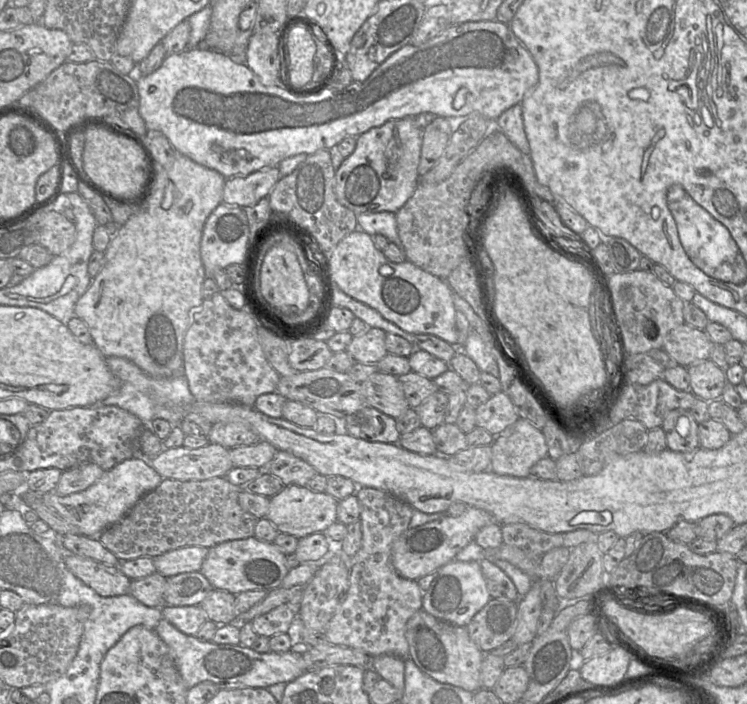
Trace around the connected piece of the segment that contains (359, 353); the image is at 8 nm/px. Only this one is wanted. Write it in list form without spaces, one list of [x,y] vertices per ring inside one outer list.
[[[371,327],[365,334],[353,336],[346,351],[356,363],[377,364],[388,354],[385,344],[386,334],[380,328]]]

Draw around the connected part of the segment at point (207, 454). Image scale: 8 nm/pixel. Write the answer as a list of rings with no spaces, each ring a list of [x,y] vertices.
[[[216,443],[200,448],[169,448],[148,459],[163,479],[201,481],[225,477],[234,467],[230,449]]]

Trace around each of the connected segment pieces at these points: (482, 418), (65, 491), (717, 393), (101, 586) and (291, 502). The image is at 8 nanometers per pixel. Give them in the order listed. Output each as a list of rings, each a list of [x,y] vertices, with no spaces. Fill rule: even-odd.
[[[503,391],[491,395],[475,411],[476,426],[485,429],[494,438],[519,419],[512,401]]]
[[[85,463],[62,471],[54,492],[60,496],[67,496],[83,491],[95,483],[104,472],[95,463]]]
[[[710,359],[693,363],[688,369],[690,391],[706,402],[721,399],[727,383],[725,368],[718,367]]]
[[[66,553],[65,565],[78,579],[102,597],[129,593],[131,579],[119,569],[91,558]]]
[[[288,485],[270,498],[267,518],[280,533],[301,539],[313,533],[323,533],[329,526],[337,522],[337,506],[339,501],[330,494],[317,493],[307,486]]]

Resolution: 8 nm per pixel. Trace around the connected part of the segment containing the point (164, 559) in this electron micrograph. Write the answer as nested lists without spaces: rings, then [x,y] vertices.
[[[185,546],[151,558],[156,572],[168,578],[184,572],[199,571],[208,550],[203,546]]]

